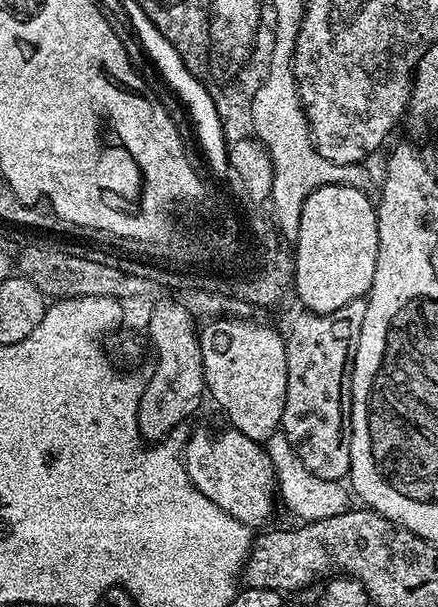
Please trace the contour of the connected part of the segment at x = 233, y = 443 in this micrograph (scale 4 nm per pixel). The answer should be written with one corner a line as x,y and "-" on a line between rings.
225,428
222,434
212,434
209,430
194,429
185,442
185,467
187,476
211,504
219,504
227,516
235,516
243,524
251,528
261,528
266,525
265,521
273,514
273,502
275,506
275,491
277,479
273,476
273,465
268,449
262,443
243,436
243,432
232,428

